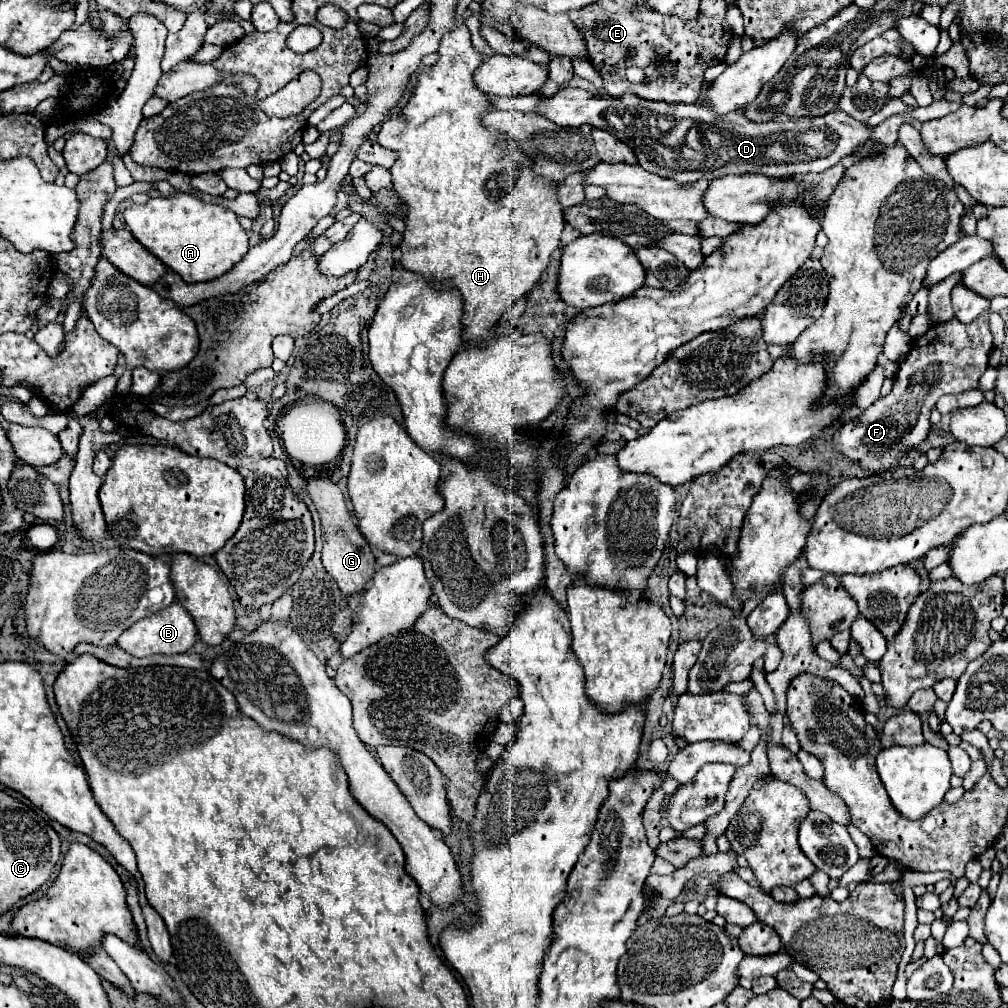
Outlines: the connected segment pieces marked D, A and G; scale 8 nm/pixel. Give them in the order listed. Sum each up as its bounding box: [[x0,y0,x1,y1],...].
[[538,86,872,182],[124,192,250,284],[308,478,376,596]]

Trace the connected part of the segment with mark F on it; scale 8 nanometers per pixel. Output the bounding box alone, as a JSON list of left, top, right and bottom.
[836,310,994,470]

